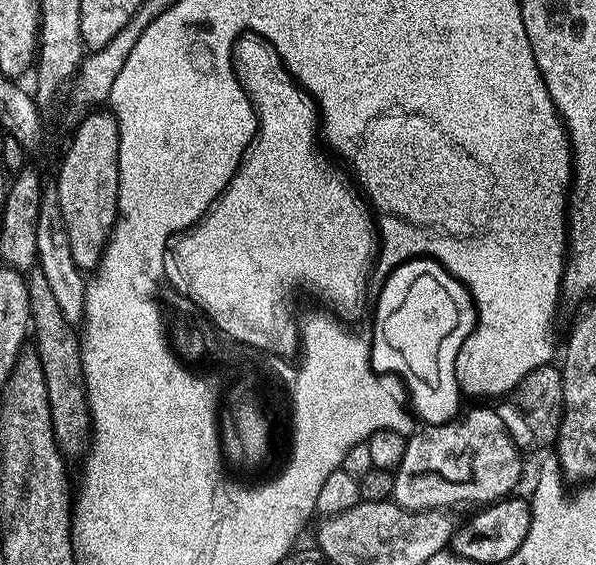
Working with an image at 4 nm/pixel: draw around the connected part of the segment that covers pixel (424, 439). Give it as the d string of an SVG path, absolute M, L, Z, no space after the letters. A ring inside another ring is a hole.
M487 404L476 405L479 407L469 411L464 418L455 418L440 426L427 426L420 434L415 432L408 437L405 456L398 470L394 471L393 501L397 505L407 510L424 510L434 507L442 494L462 500L465 488L470 485L475 495L487 500L502 498L499 490L511 494L507 486L511 486L511 481L520 481L515 473L524 465L514 440L503 428L498 412L483 405Z

